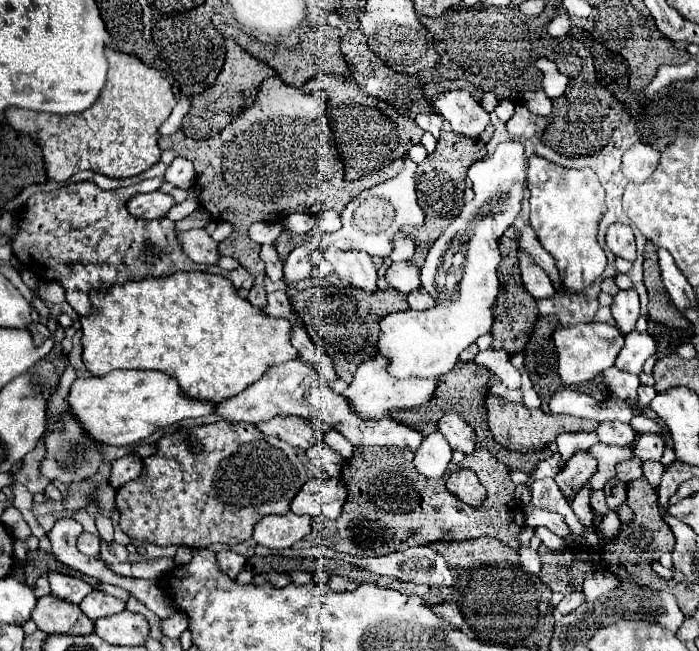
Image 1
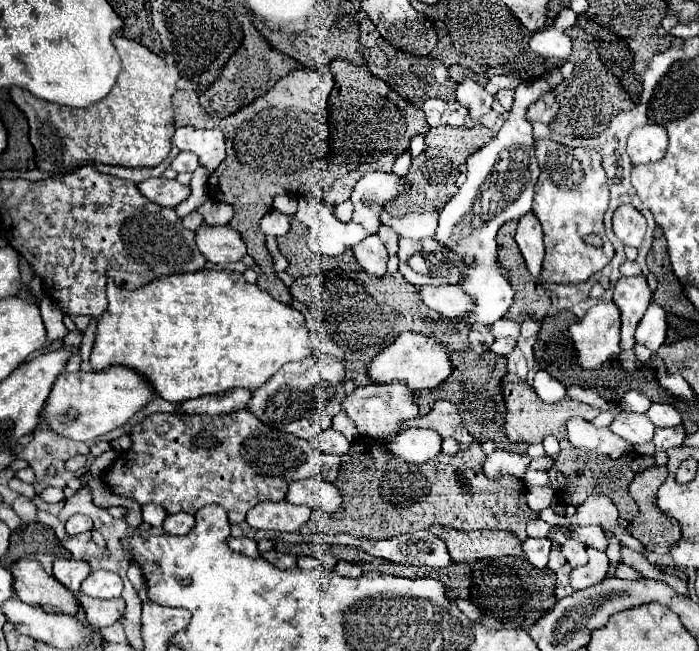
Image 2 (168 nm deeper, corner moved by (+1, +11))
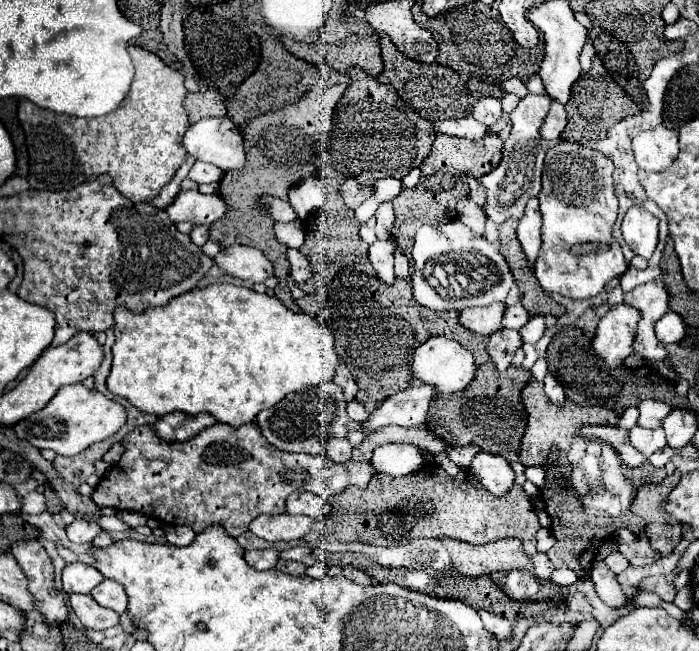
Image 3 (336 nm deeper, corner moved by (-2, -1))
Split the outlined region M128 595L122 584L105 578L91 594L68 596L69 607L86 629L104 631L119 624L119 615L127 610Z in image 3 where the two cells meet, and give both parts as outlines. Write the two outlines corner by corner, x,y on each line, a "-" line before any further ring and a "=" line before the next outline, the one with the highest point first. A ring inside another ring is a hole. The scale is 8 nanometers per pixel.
105,578
103,582
92,589
91,595
100,606
117,612
117,615
123,614
127,610
128,595
122,584
116,583
116,581
=
71,594
68,596
68,603
86,629
104,631
119,624
117,612
100,606
91,594

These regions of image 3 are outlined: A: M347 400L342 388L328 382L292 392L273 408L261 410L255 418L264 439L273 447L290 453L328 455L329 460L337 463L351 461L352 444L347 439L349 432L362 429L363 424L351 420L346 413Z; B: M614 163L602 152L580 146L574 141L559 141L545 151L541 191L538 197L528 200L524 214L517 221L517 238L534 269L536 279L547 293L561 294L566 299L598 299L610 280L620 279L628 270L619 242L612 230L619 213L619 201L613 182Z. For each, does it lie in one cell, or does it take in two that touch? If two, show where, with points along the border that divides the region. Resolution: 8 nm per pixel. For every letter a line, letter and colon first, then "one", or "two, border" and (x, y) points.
A: two, border (346, 437), (332, 437), (325, 446), (327, 454)
B: two, border (538, 197), (538, 208), (542, 221), (540, 227), (541, 244), (533, 266)

